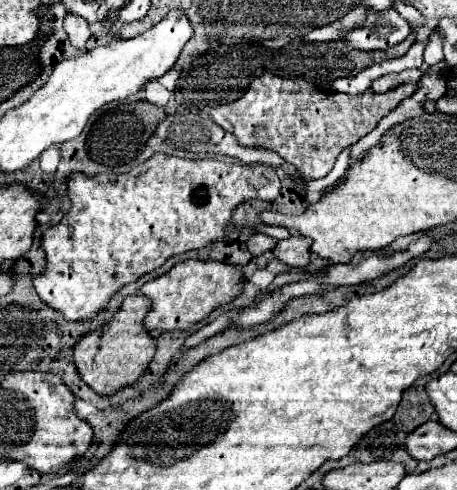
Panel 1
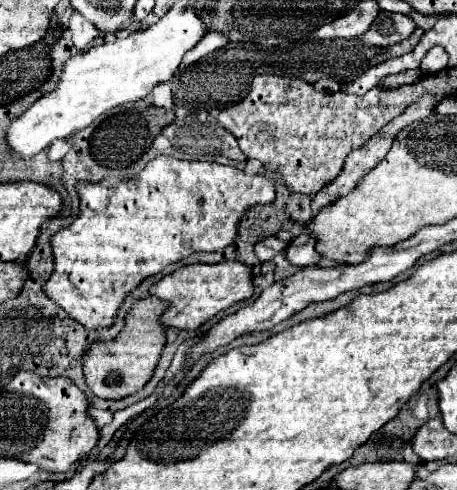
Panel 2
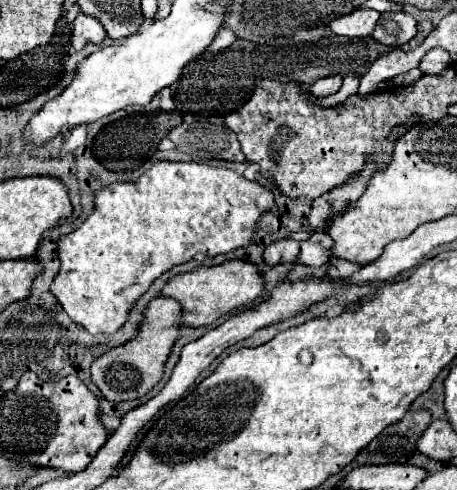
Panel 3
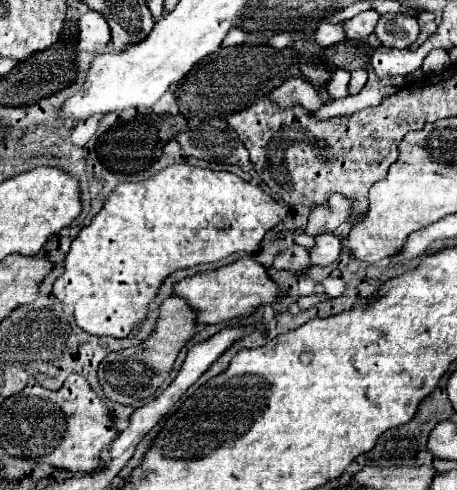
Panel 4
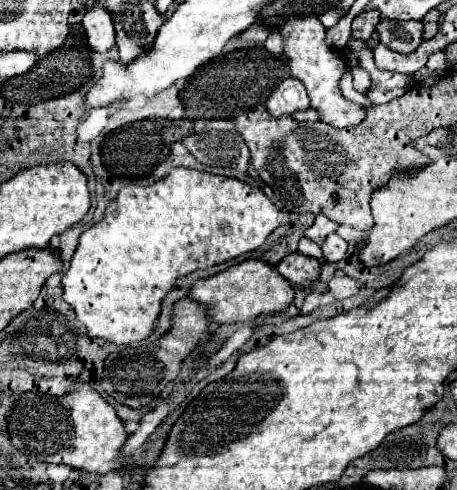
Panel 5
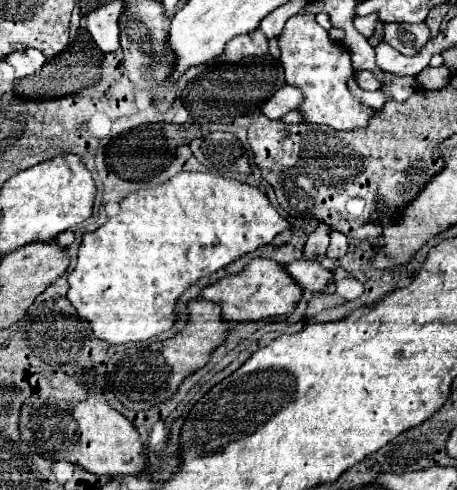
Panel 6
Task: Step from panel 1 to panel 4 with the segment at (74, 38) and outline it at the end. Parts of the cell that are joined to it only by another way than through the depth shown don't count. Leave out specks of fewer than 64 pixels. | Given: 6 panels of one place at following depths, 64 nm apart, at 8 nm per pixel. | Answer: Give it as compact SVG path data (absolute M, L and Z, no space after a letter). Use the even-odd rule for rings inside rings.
M86 12L78 20L78 48L100 52L110 42L110 28L98 12Z

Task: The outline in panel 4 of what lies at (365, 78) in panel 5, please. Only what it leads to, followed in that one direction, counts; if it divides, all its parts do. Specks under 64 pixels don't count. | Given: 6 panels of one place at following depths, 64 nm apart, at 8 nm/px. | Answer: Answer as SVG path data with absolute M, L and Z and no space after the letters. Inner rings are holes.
M354 70L354 72L352 72L352 78L350 78L350 82L348 82L348 94L350 94L350 96L352 96L352 94L358 94L358 92L364 88L366 80L368 80L366 70Z

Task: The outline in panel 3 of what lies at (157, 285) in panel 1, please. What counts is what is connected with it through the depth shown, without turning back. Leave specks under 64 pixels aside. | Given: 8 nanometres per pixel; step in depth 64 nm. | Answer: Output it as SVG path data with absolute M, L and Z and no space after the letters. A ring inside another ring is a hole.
M226 260L220 266L210 266L210 268L198 266L190 272L176 274L162 288L162 296L168 296L180 302L182 306L180 322L182 326L190 326L190 328L208 326L214 320L218 320L218 316L254 302L260 294L264 294L262 274L254 264L246 260Z

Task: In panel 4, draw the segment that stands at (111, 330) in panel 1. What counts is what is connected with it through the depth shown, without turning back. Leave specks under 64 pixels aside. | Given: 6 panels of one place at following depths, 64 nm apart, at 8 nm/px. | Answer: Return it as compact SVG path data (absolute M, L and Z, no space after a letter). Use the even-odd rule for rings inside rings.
M176 296L166 298L158 308L158 320L154 332L140 342L140 346L110 352L98 368L98 382L102 390L106 392L106 398L118 404L134 404L138 400L144 400L152 396L162 382L166 380L180 348L186 344L186 340L194 334L194 312L192 308Z

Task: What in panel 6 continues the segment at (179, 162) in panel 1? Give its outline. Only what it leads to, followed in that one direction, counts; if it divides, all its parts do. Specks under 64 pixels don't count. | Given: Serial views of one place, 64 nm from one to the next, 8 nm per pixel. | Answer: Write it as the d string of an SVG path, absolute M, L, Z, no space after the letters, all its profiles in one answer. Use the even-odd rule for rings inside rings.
M178 172L176 176L172 176L168 182L156 186L156 188L150 188L150 190L140 190L140 192L132 192L128 194L122 202L120 202L120 214L114 216L114 218L108 218L106 224L102 224L98 230L94 232L86 232L82 236L82 242L80 242L80 250L78 250L78 262L76 262L76 268L68 274L68 300L70 304L78 310L78 316L84 318L90 326L92 326L92 332L96 338L100 340L106 340L110 344L126 344L126 342L144 342L164 330L168 330L174 322L174 306L176 306L176 298L198 278L202 276L208 276L216 270L220 270L222 266L234 262L236 258L240 258L242 254L246 252L254 252L258 246L264 246L264 244L270 244L274 240L276 234L284 232L286 228L290 226L290 222L280 216L276 212L276 208L270 204L270 200L266 198L264 192L260 192L258 188L250 186L250 184L242 184L238 180L232 180L232 178L222 178L222 176L214 176L214 174L208 174L208 172Z

